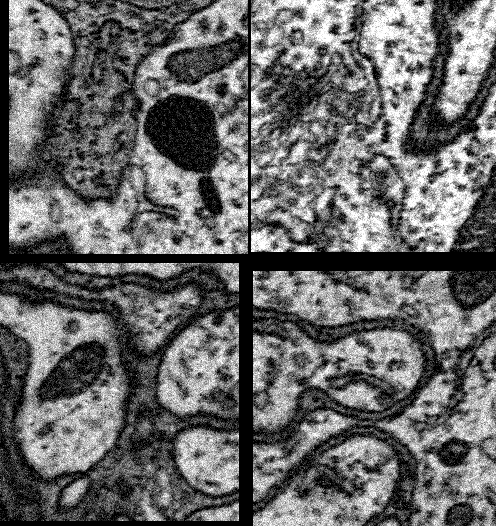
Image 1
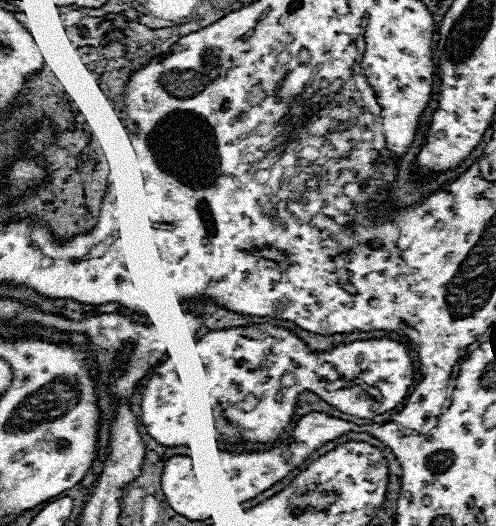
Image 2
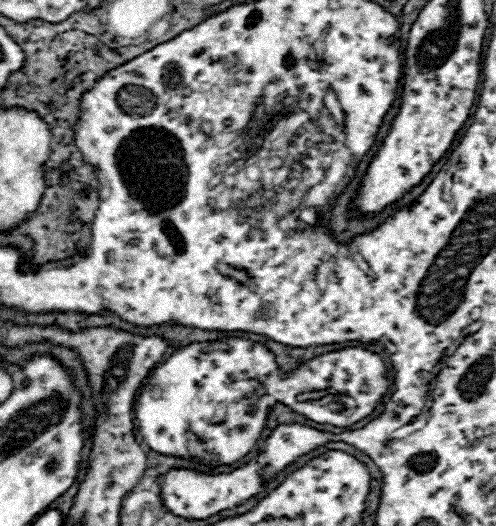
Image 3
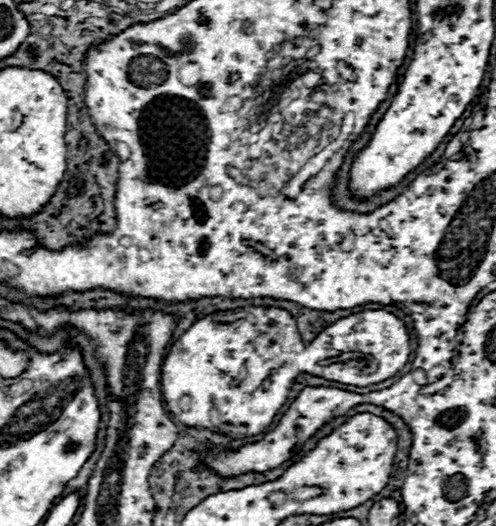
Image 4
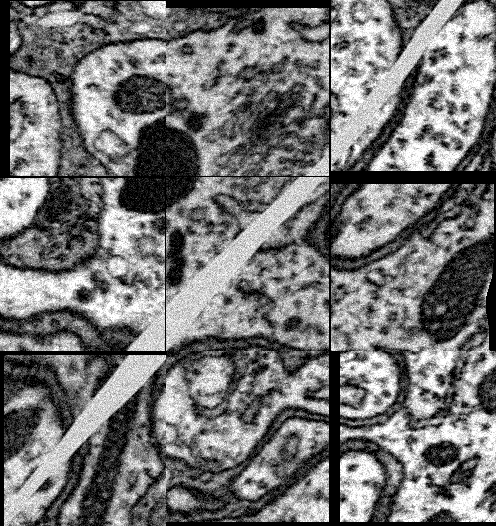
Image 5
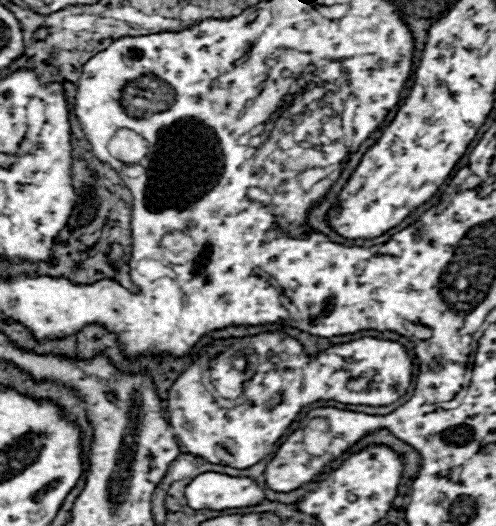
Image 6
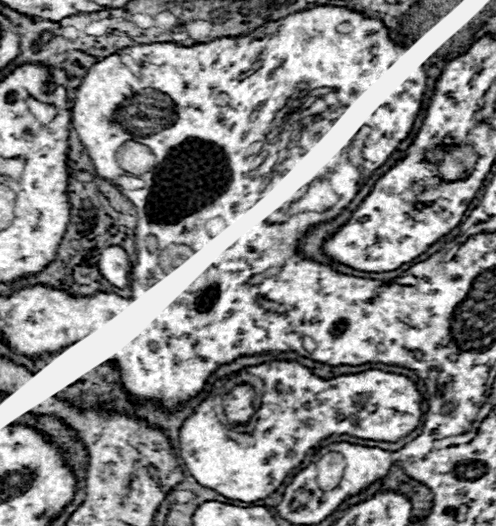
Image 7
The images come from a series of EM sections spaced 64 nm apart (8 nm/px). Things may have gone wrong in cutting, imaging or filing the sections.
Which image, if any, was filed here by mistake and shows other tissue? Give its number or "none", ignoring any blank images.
none

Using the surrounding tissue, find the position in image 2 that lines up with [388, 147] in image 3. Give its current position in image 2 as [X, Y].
[423, 140]

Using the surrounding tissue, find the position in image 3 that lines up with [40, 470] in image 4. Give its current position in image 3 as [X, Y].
[13, 501]

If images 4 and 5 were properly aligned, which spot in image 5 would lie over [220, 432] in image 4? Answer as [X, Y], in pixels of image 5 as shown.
[200, 459]

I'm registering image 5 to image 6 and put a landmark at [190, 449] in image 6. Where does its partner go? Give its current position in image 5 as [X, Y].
[167, 458]

